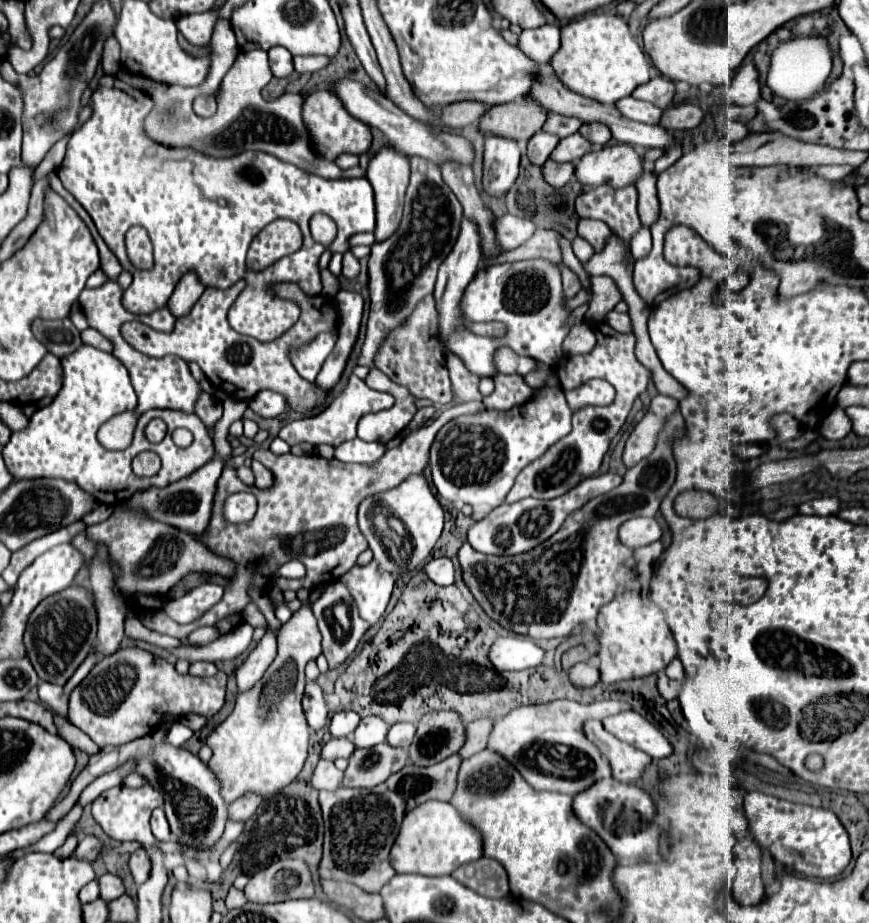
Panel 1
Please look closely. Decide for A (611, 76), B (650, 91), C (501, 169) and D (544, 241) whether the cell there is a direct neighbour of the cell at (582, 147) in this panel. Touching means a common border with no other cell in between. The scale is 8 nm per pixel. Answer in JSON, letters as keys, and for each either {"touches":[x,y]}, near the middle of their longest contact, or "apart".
{"A":"apart","B":"apart","C":"apart","D":"apart"}

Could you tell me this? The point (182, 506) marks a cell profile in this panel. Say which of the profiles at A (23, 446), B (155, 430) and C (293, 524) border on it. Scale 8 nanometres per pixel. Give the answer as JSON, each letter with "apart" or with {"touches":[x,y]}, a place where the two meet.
{"A":{"touches":[152,487]},"B":"apart","C":{"touches":[213,502]}}

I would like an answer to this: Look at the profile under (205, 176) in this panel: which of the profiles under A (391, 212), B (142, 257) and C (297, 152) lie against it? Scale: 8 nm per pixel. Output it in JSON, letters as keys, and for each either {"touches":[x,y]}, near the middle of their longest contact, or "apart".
{"A":{"touches":[374,201]},"B":{"touches":[150,242]},"C":{"touches":[236,153]}}

